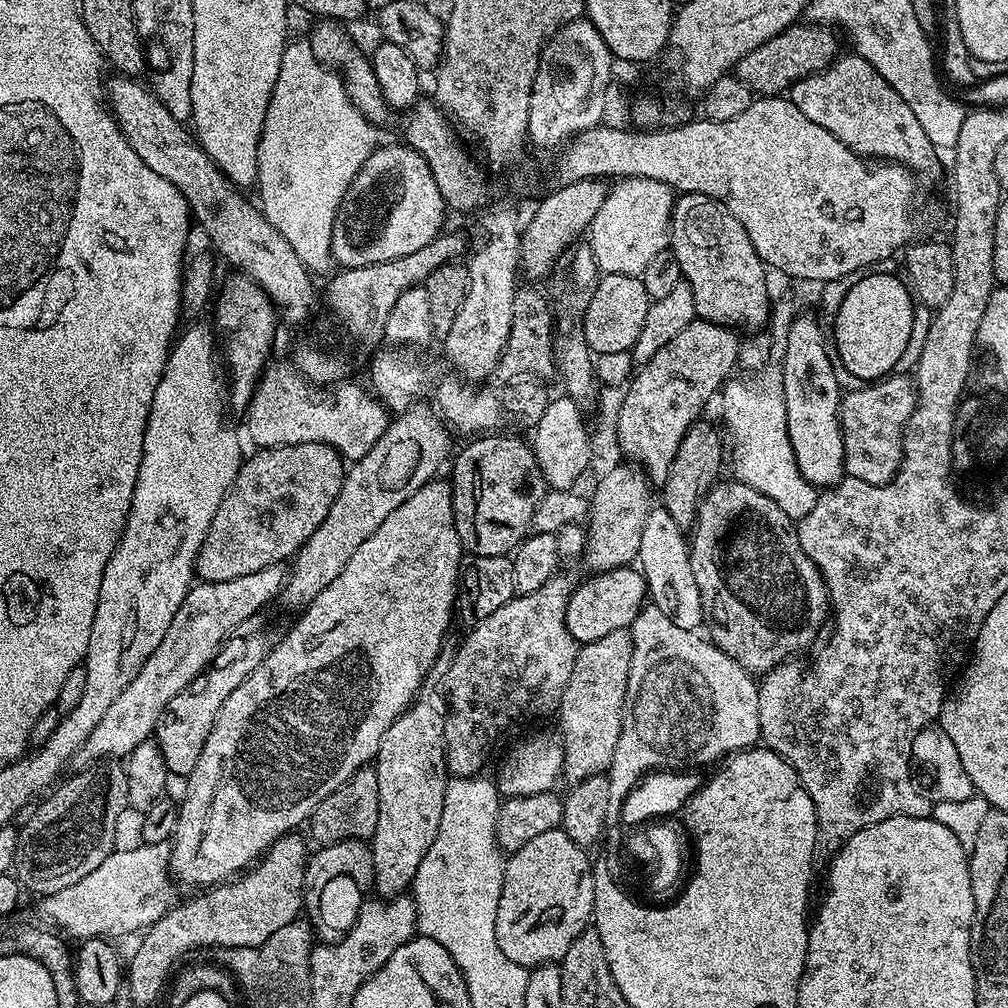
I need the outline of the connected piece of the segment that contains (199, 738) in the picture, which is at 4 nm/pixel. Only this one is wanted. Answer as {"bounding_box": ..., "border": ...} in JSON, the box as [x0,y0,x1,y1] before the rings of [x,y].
{"bounding_box":[154,632,274,778],"border":[[[252,632],[249,636],[233,634],[224,641],[220,653],[212,659],[210,667],[194,677],[186,687],[174,698],[170,698],[170,706],[162,714],[156,724],[154,741],[160,748],[165,766],[173,777],[186,778],[198,766],[198,758],[202,754],[202,746],[206,746],[206,738],[210,738],[210,730],[214,726],[214,718],[242,682],[254,670],[258,670],[260,663],[268,657],[274,643],[274,636],[268,632]]]}

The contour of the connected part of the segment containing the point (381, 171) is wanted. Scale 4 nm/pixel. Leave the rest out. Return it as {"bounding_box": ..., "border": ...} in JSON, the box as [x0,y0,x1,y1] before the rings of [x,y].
{"bounding_box":[331,143,446,269],"border":[[[407,143],[392,144],[389,148],[377,147],[372,156],[357,170],[352,184],[340,202],[333,222],[331,259],[340,263],[341,269],[358,266],[374,266],[378,262],[390,262],[394,258],[406,258],[414,250],[422,250],[435,236],[441,235],[446,205],[438,190],[438,182],[417,148]]]}

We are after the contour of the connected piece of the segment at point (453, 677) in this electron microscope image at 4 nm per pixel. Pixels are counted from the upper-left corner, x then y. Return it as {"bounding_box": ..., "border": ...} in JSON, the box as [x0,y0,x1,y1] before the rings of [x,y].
{"bounding_box":[444,574,578,776],"border":[[[557,574],[551,580],[546,582],[546,586],[542,586],[533,592],[525,592],[513,596],[510,602],[506,602],[506,606],[502,606],[498,610],[494,610],[494,614],[490,614],[490,618],[486,618],[478,625],[471,629],[472,632],[460,644],[460,649],[456,652],[456,657],[452,660],[452,665],[448,668],[448,708],[446,707],[446,715],[444,718],[444,751],[448,761],[449,773],[459,776],[478,776],[485,771],[484,763],[488,760],[488,755],[492,752],[492,747],[507,734],[511,728],[516,728],[519,724],[528,724],[531,720],[540,720],[543,716],[548,716],[557,711],[562,702],[562,694],[566,690],[566,682],[570,682],[570,673],[574,670],[574,662],[576,661],[576,653],[578,645],[576,639],[570,634],[570,630],[566,630],[566,606],[568,599],[572,596],[573,585],[568,584],[568,580],[563,574]]]}

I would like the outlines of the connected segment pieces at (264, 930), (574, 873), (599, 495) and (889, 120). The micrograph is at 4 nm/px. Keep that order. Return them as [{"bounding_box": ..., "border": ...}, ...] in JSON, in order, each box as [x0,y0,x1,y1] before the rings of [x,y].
[{"bounding_box":[126,834,310,1005],"border":[[[300,834],[278,837],[255,866],[225,883],[201,891],[185,904],[177,903],[139,937],[140,945],[132,961],[126,964],[126,994],[133,1005],[154,1003],[160,991],[162,996],[170,980],[168,971],[177,967],[179,956],[195,948],[258,946],[266,942],[270,934],[298,919],[304,907],[304,867],[308,864],[310,848],[296,835]]]},{"bounding_box":[496,827,594,970],"border":[[[559,827],[546,830],[546,834],[538,834],[538,838],[530,838],[530,842],[526,842],[526,846],[522,846],[507,857],[504,866],[502,894],[498,898],[496,937],[498,938],[498,950],[502,950],[502,954],[506,954],[506,958],[510,958],[510,962],[518,962],[518,966],[529,970],[539,968],[541,964],[556,964],[564,959],[566,950],[570,950],[570,946],[574,946],[574,938],[578,938],[578,934],[582,934],[584,929],[589,927],[592,920],[592,907],[594,906],[594,864],[591,859],[588,861],[588,855],[589,853],[585,849],[570,842],[564,829]]]},{"bounding_box":[582,464,654,573],"border":[[[624,464],[610,469],[590,495],[582,560],[592,567],[593,573],[623,568],[639,557],[642,528],[646,526],[646,518],[654,507],[652,496],[648,493],[650,481],[647,475],[639,467]]]},{"bounding_box":[790,54,941,179],"border":[[[855,54],[843,56],[833,60],[828,68],[793,83],[790,98],[794,106],[798,106],[810,122],[818,122],[822,130],[830,130],[838,142],[861,156],[895,162],[920,178],[938,179],[941,153],[934,142],[930,142],[926,130],[922,130],[918,118],[914,118],[914,110],[906,106],[902,94],[898,94],[866,58]]]}]

